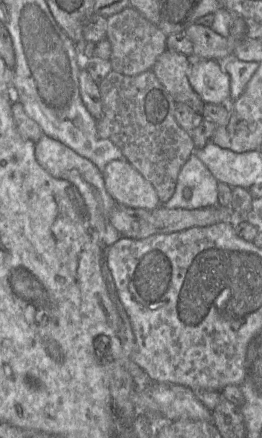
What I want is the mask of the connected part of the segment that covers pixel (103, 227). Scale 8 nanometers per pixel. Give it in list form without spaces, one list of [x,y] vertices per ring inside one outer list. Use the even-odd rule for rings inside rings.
[[[46,135],[35,143],[35,158],[51,176],[69,181],[81,194],[90,217],[90,224],[99,233],[101,244],[106,248],[121,236],[110,224],[109,215],[117,202],[108,194],[102,172],[90,160],[78,155],[61,142]]]

